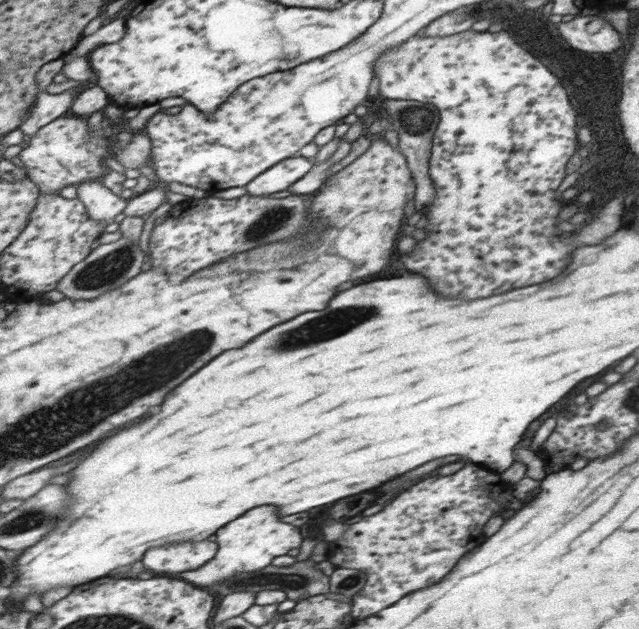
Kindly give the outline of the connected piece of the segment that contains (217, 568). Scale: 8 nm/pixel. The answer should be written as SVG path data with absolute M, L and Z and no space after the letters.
M273 506L249 510L249 514L243 514L216 532L215 541L219 544L219 554L212 559L213 562L207 562L207 566L201 566L201 570L181 574L181 578L187 582L191 580L195 586L201 586L201 588L213 586L213 584L225 582L241 572L259 572L259 570L271 566L274 558L289 554L293 548L301 548L303 536L301 536L300 528L281 522L281 517L279 512L275 512Z

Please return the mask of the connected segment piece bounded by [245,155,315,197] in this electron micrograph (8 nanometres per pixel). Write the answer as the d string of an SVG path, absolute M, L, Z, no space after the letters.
M301 155L295 158L287 158L281 162L281 166L273 166L273 170L267 170L263 176L255 178L246 187L246 193L251 196L267 196L275 192L287 191L295 182L299 182L314 167L315 161L304 158Z

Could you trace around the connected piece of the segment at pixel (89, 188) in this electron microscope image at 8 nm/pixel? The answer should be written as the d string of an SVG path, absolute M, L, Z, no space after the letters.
M89 180L77 186L77 197L81 199L91 220L111 223L115 216L125 212L129 199L123 199L118 194L113 194L101 180Z

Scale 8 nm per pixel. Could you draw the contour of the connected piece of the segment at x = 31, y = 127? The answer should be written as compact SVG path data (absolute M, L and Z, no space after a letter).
M74 86L59 94L40 91L37 94L37 102L35 102L36 105L32 108L30 116L20 126L20 130L25 134L25 137L32 137L43 126L71 111L77 90L79 88Z

